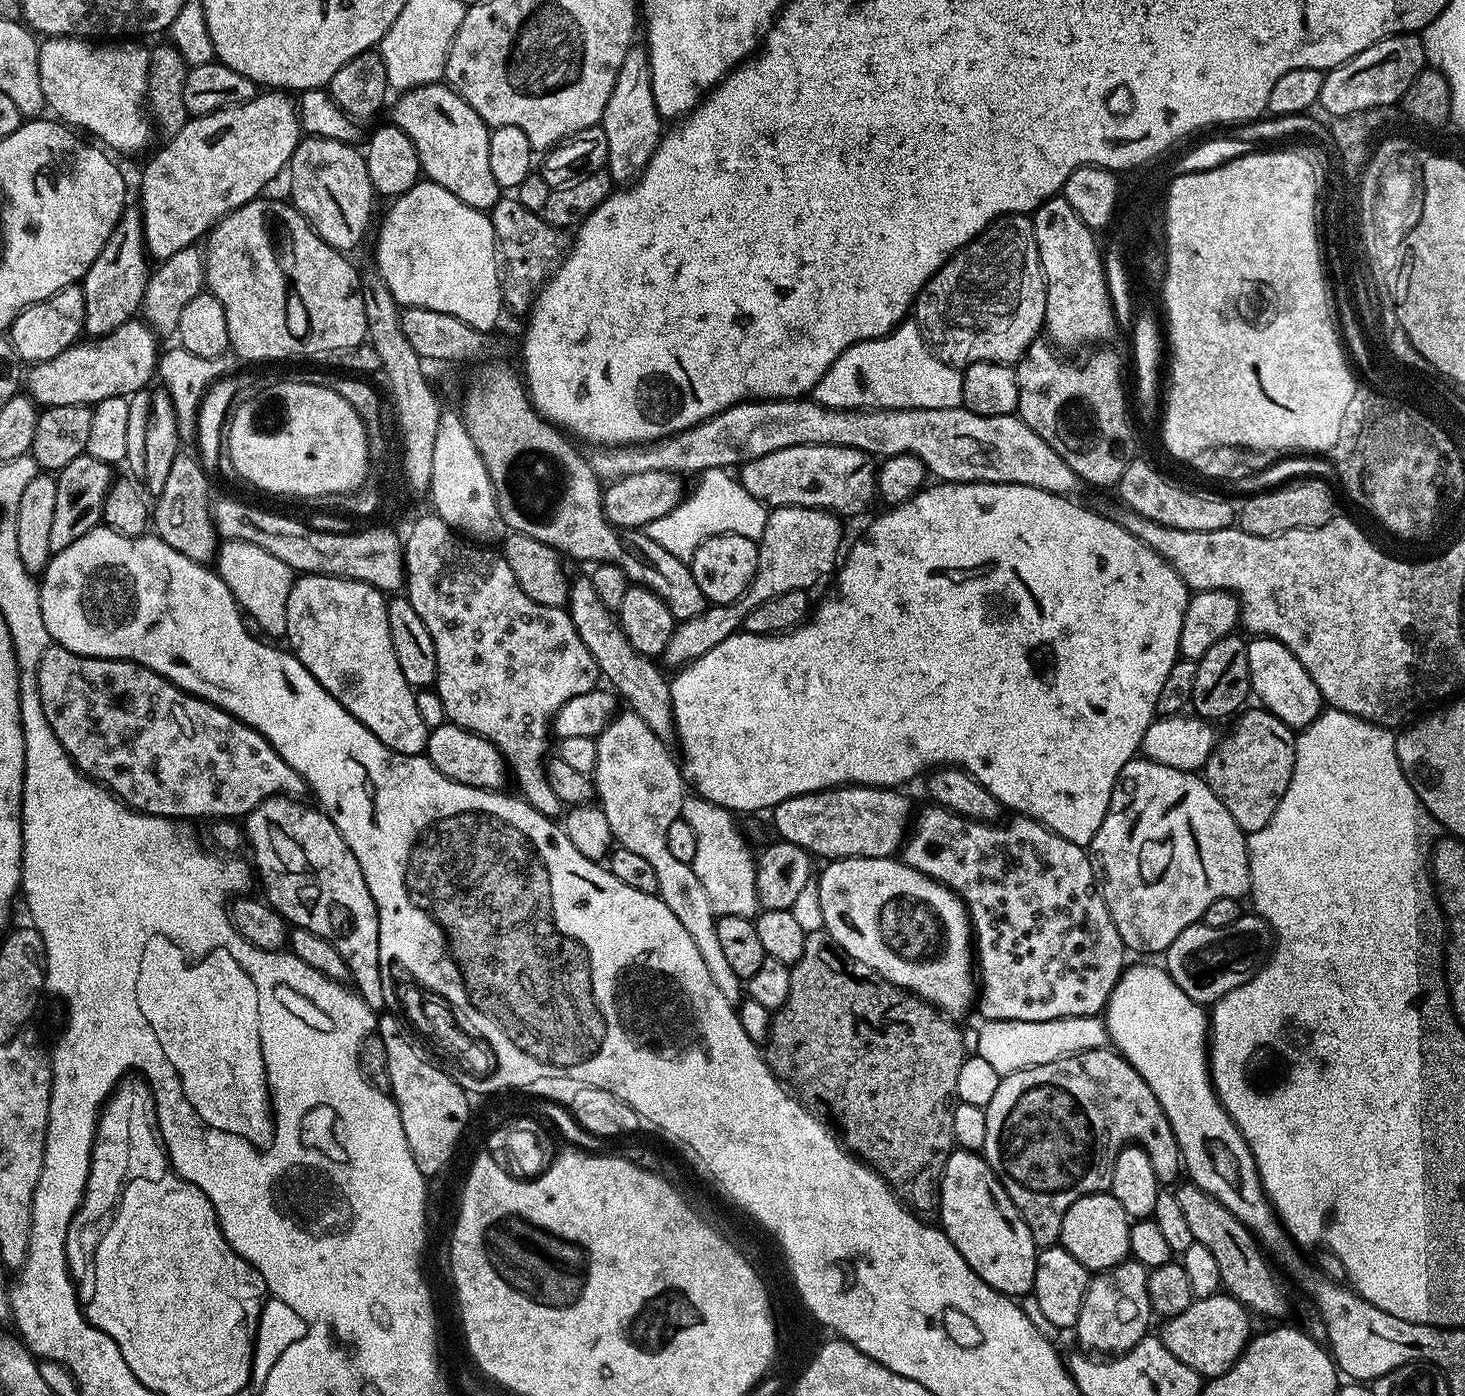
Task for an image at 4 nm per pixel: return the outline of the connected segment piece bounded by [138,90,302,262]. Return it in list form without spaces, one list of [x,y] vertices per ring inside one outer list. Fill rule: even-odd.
[[[264,90],[255,96],[252,100],[247,100],[241,104],[229,104],[226,108],[220,108],[216,112],[208,112],[205,116],[192,116],[189,118],[182,130],[178,130],[176,134],[167,141],[169,144],[149,162],[144,168],[144,173],[140,176],[140,205],[138,211],[140,213],[140,221],[144,227],[144,246],[153,261],[159,262],[170,258],[170,254],[174,254],[183,248],[191,248],[197,243],[196,239],[207,237],[212,231],[214,222],[222,216],[227,216],[229,212],[240,208],[246,202],[257,199],[261,195],[260,192],[276,175],[283,173],[288,167],[288,161],[292,159],[294,150],[300,145],[302,139],[302,129],[300,127],[300,114],[298,104],[295,99],[291,100],[289,93],[284,90]]]

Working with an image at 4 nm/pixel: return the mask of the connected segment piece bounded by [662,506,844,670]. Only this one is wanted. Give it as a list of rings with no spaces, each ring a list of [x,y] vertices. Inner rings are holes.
[[[786,506],[771,509],[764,522],[762,538],[758,541],[758,566],[747,592],[732,604],[712,604],[697,616],[679,621],[672,629],[663,663],[668,663],[672,670],[683,668],[685,664],[702,658],[702,654],[714,650],[718,642],[726,642],[726,638],[741,631],[746,614],[750,614],[754,606],[762,606],[762,602],[770,602],[770,598],[778,598],[778,594],[786,594],[790,590],[811,589],[811,584],[818,583],[823,576],[831,577],[838,564],[836,551],[844,536],[840,524],[841,517],[824,508]]]

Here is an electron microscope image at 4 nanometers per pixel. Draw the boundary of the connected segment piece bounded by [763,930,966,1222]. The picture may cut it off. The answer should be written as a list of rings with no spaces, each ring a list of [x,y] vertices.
[[[827,931],[809,932],[806,946],[802,949],[802,958],[791,965],[790,994],[786,994],[786,1002],[772,1012],[770,1034],[763,1049],[764,1059],[768,1061],[770,1070],[783,1082],[797,1097],[808,1100],[821,1100],[828,1107],[832,1115],[831,1123],[838,1129],[842,1143],[853,1156],[864,1161],[873,1168],[893,1192],[900,1197],[907,1207],[911,1208],[921,1220],[928,1222],[937,1215],[940,1207],[940,1176],[944,1173],[946,1158],[954,1151],[952,1127],[954,1126],[954,1097],[958,1086],[958,1070],[962,1070],[962,1062],[966,1059],[964,1052],[964,1036],[955,1028],[953,1021],[933,1004],[925,1002],[921,996],[915,996],[905,988],[898,987],[894,982],[882,978],[870,966],[850,958],[842,946],[832,941]]]

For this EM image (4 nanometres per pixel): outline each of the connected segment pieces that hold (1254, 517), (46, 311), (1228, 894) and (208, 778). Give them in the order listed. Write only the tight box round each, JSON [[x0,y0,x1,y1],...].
[[1238,478,1333,536],[10,284,85,365],[1090,758,1252,953],[36,642,305,822]]

